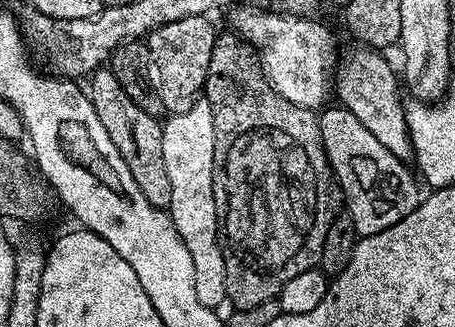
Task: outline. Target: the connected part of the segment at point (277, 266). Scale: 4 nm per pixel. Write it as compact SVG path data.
M218 34L215 45L211 49L211 65L207 65L207 77L203 88L204 98L211 105L211 117L215 129L215 161L213 162L213 196L217 210L217 226L221 236L223 261L227 265L227 298L236 309L251 309L255 305L263 305L263 301L276 299L281 294L283 285L291 281L291 277L299 277L299 273L314 270L321 262L323 253L323 237L327 237L327 229L331 229L343 207L341 186L333 176L331 165L327 161L327 153L321 144L321 125L318 116L310 108L291 105L265 79L260 66L255 62L252 50L236 34Z

